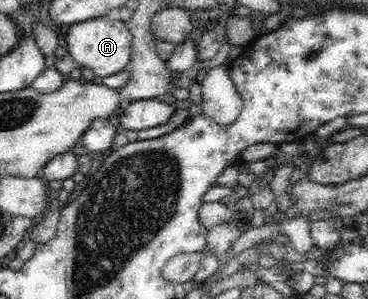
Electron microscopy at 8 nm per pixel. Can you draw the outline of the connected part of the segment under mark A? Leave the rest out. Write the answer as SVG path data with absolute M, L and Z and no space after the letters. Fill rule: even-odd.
M107 16L85 20L71 25L67 32L68 54L77 67L92 70L97 78L113 76L125 70L131 62L131 30L122 20L111 20Z

